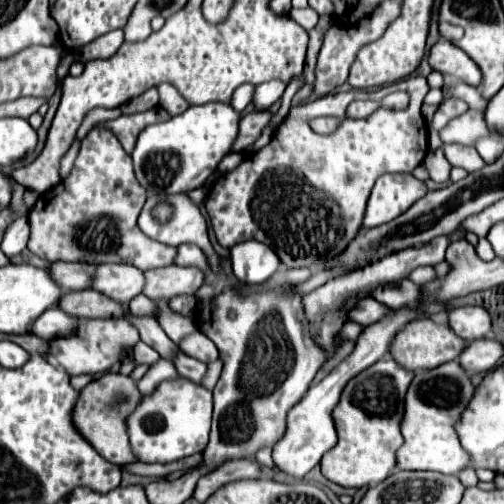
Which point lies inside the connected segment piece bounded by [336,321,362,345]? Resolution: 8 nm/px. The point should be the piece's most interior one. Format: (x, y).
(350, 331)

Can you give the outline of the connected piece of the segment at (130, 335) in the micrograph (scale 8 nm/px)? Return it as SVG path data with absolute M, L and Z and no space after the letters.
M124 317L80 319L80 329L76 329L76 333L52 339L52 349L48 349L48 357L52 357L52 361L56 361L56 365L60 365L70 375L96 375L108 371L114 363L118 363L122 351L126 347L134 347L138 341L138 331L128 321L124 321Z

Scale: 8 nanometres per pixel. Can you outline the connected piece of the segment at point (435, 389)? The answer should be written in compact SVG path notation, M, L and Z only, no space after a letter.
M456 361L430 371L416 371L404 397L404 421L400 425L404 445L396 451L396 467L410 471L438 471L446 475L458 475L464 467L470 467L470 457L458 441L454 423L472 399L472 393L474 385Z

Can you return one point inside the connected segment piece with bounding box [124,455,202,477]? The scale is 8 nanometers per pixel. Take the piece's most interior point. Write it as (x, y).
(151, 469)

